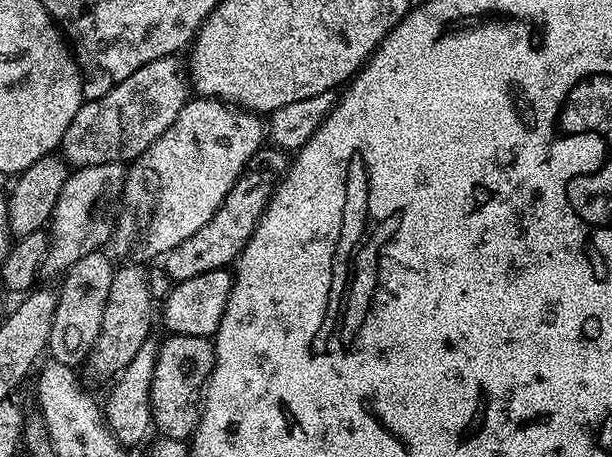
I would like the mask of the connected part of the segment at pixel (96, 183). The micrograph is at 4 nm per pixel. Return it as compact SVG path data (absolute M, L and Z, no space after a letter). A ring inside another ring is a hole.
M120 162L95 164L74 169L63 184L63 192L59 192L59 200L55 200L53 217L47 227L49 235L49 255L43 263L44 277L53 278L64 275L75 263L83 260L91 252L101 250L110 241L115 229L114 223L108 222L97 211L100 202L113 202L122 197L125 189L126 167Z

